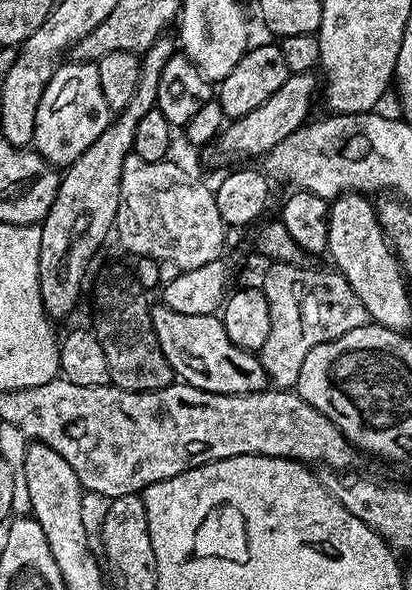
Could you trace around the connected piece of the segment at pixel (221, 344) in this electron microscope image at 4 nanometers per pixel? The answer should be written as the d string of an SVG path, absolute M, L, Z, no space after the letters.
M156 303L152 305L152 322L158 347L162 347L162 355L166 355L173 374L183 384L211 393L238 394L258 393L269 384L259 356L230 343L223 320L216 313L182 315L169 305Z

